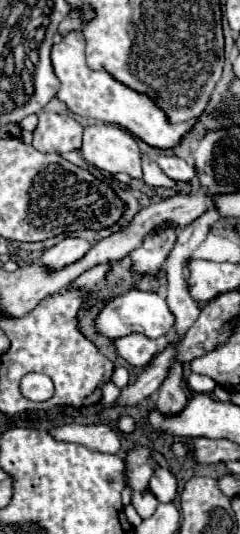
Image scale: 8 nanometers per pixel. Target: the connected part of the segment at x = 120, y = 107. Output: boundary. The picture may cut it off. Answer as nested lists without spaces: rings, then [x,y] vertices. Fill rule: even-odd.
[[[79,31],[67,33],[61,39],[61,43],[55,43],[51,49],[53,71],[55,71],[57,79],[61,81],[57,99],[63,101],[71,113],[81,115],[81,117],[93,117],[93,119],[99,119],[103,123],[119,125],[119,127],[131,131],[135,137],[149,143],[151,147],[161,147],[161,149],[175,147],[179,143],[179,139],[183,137],[183,133],[193,127],[195,121],[171,125],[167,121],[165,113],[147,95],[131,91],[123,83],[115,81],[109,73],[91,71],[85,65],[83,55],[85,55],[85,41],[83,41],[83,33],[79,33]]]

